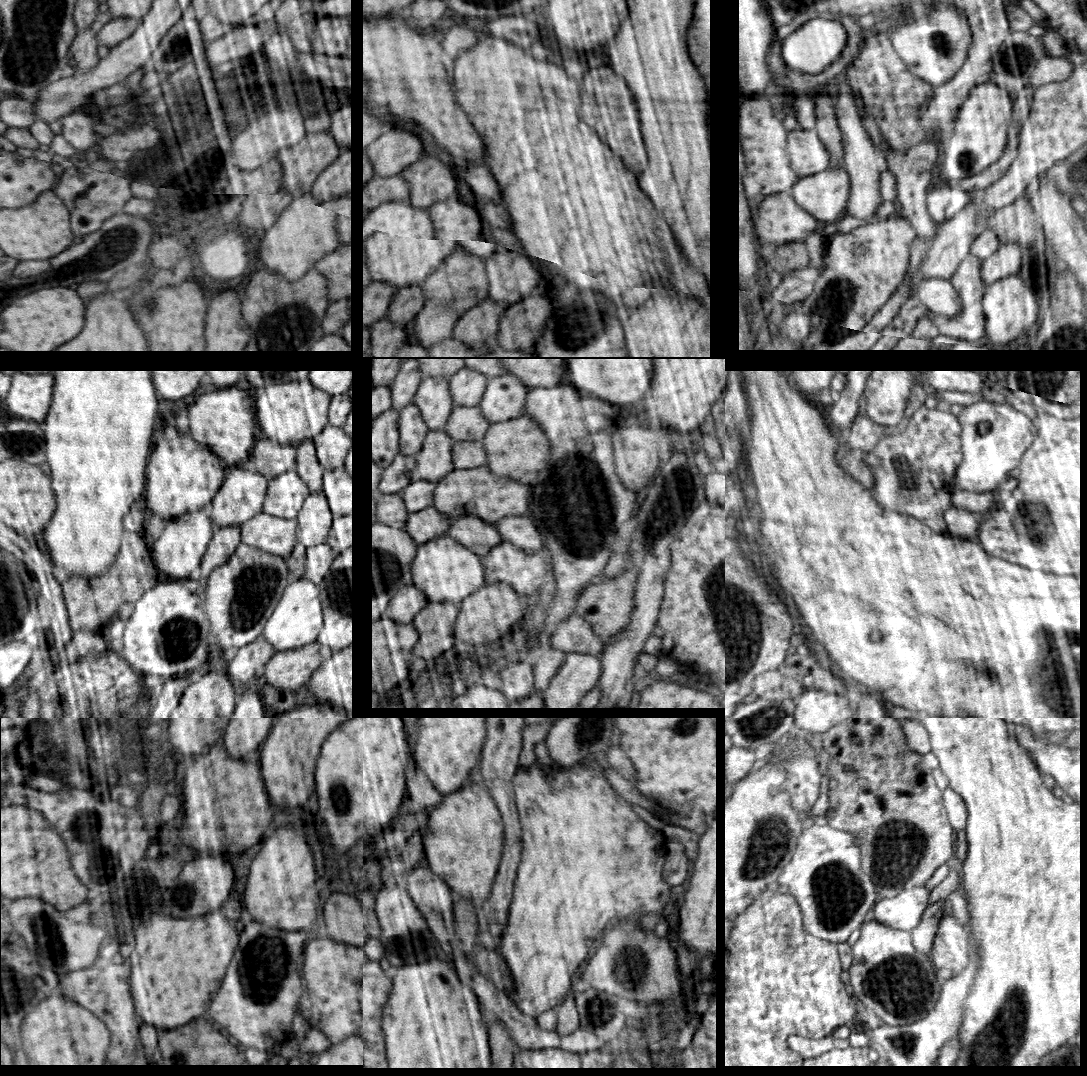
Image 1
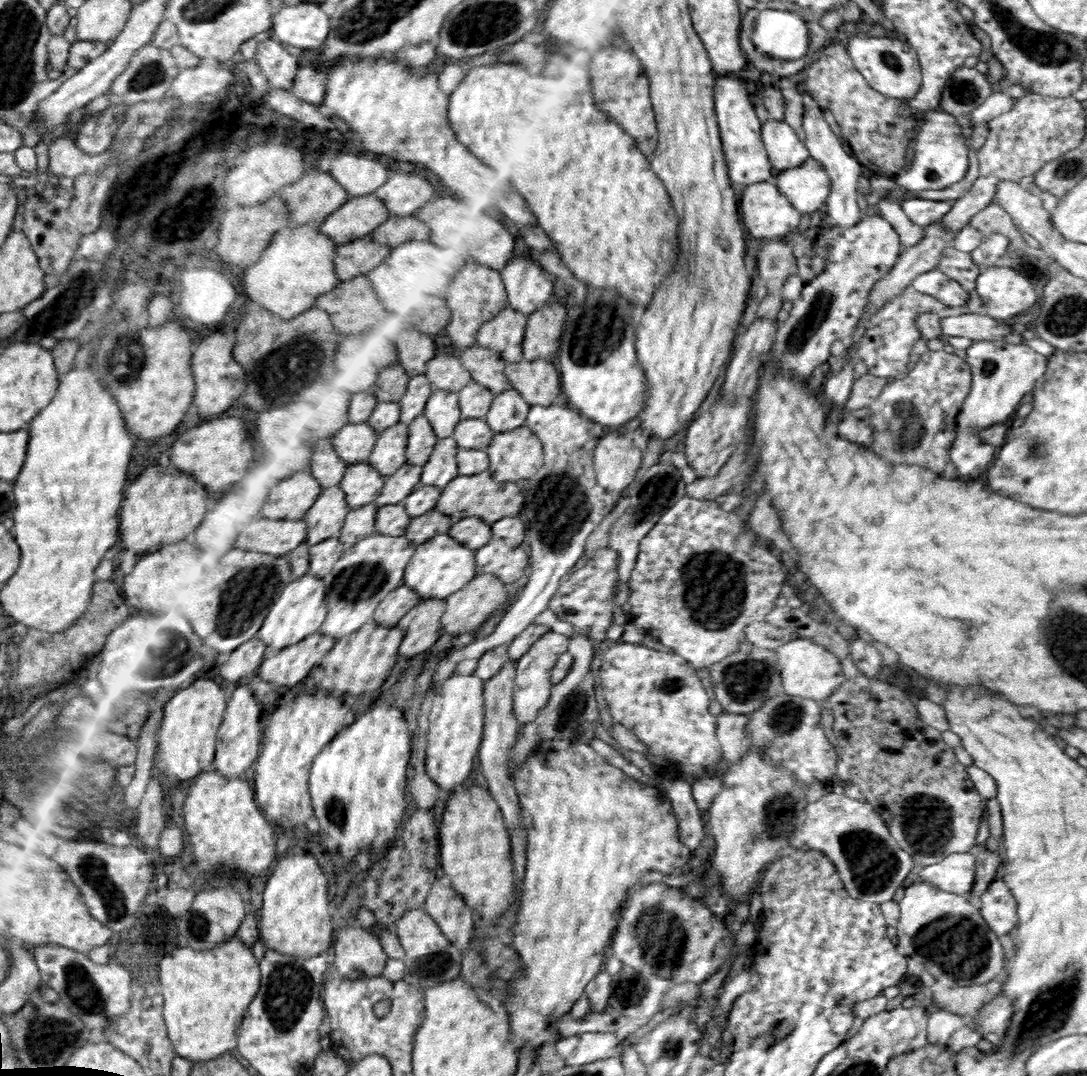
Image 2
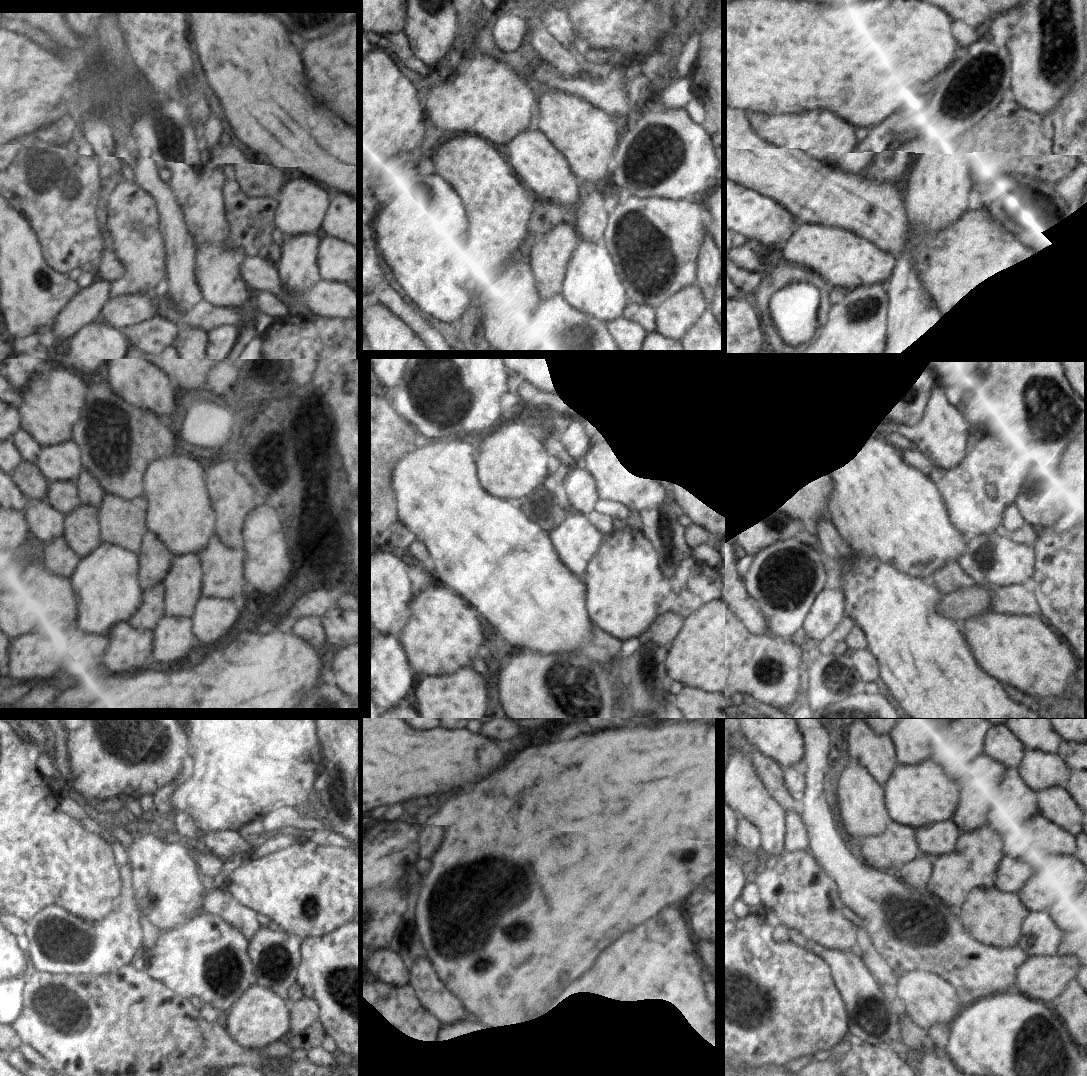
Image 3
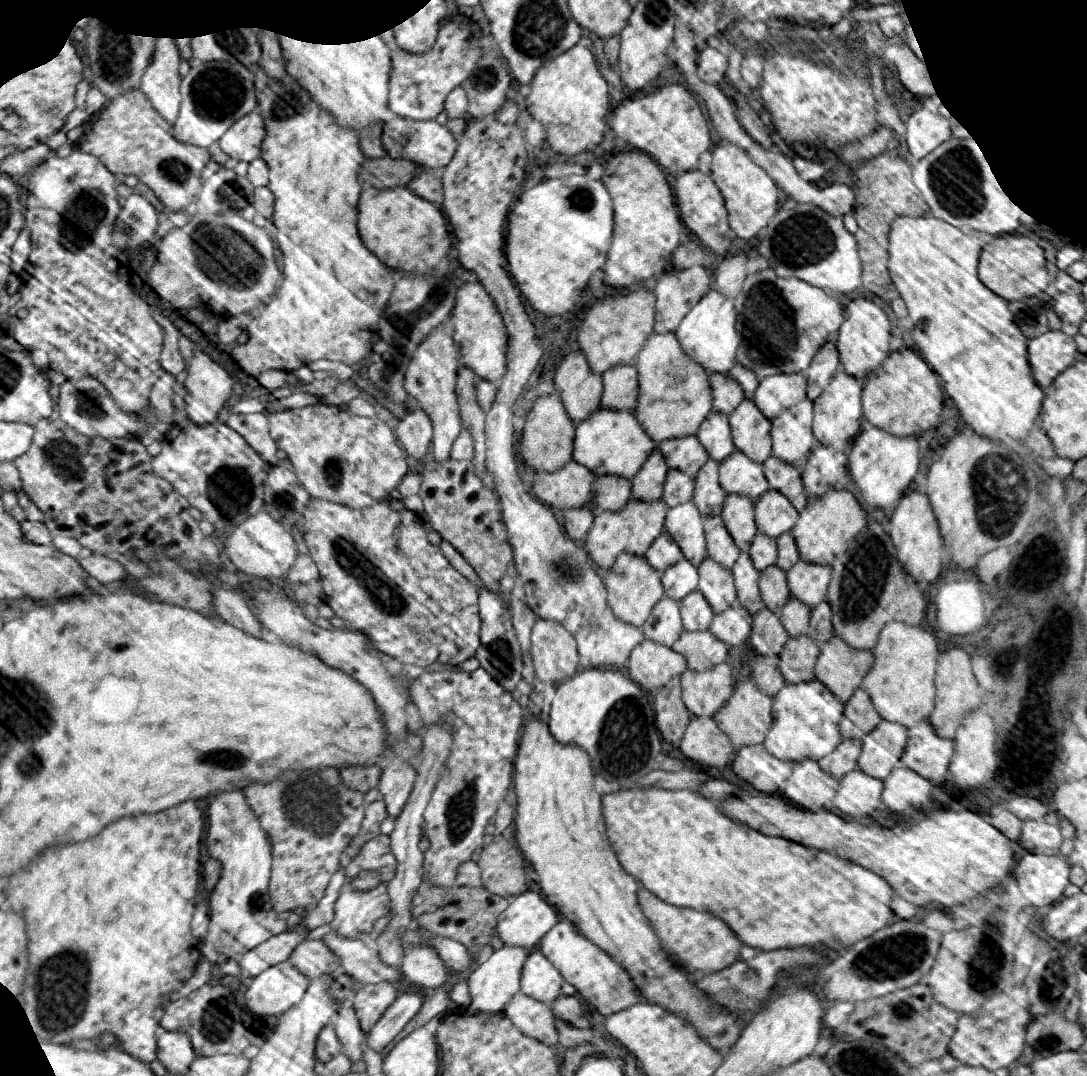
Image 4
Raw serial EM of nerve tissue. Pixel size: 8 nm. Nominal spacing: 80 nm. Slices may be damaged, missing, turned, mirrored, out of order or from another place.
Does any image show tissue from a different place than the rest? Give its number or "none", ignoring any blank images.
none

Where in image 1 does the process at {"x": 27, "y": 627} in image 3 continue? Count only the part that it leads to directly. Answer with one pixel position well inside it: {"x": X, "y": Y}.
{"x": 480, "y": 326}

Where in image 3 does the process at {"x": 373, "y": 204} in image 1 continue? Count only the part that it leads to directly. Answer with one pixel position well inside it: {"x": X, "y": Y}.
{"x": 151, "y": 608}

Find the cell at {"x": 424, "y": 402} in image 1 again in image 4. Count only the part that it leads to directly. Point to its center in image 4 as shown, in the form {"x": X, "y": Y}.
{"x": 718, "y": 589}

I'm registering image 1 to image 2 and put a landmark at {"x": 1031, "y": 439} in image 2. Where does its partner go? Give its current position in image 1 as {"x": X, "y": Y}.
{"x": 1021, "y": 508}

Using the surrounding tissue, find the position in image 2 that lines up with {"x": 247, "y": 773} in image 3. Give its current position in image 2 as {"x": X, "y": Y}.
{"x": 607, "y": 816}

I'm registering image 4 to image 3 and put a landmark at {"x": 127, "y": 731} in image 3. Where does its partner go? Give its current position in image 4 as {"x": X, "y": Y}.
{"x": 223, "y": 248}

